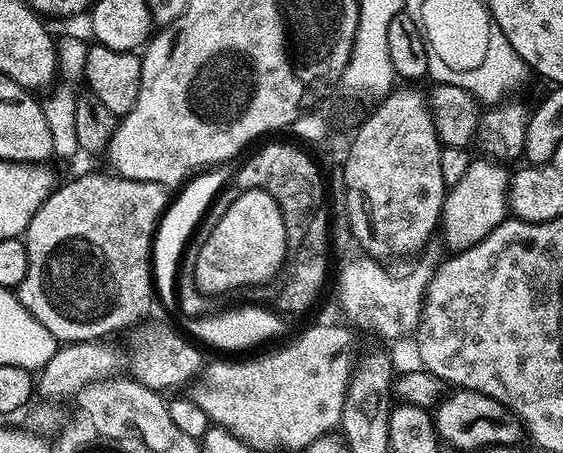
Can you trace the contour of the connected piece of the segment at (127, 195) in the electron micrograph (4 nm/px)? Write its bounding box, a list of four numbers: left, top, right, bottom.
[16,174,168,344]

